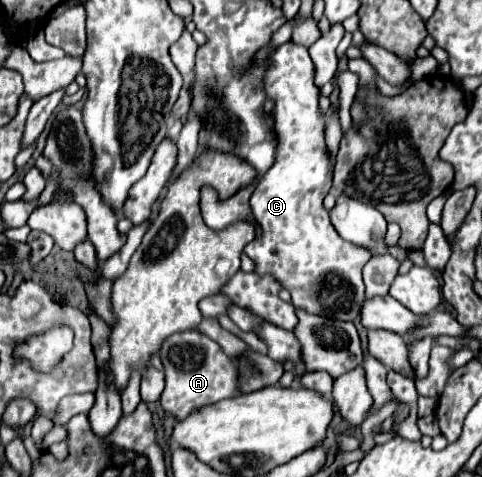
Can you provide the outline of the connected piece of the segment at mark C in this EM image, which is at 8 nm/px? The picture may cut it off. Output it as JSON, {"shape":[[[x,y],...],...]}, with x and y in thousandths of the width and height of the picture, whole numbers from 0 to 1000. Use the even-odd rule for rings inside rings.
{"shape":[[[610,88],[585,92],[564,113],[564,138],[552,151],[552,197],[573,214],[568,247],[577,277],[577,335],[552,373],[535,386],[527,411],[519,415],[523,444],[544,474],[544,499],[523,503],[506,528],[531,549],[535,574],[564,574],[577,583],[593,608],[606,616],[606,637],[614,646],[631,646],[651,658],[701,667],[701,671],[739,671],[755,629],[755,595],[751,595],[751,562],[759,545],[768,545],[768,528],[751,520],[734,520],[734,512],[710,503],[693,482],[680,444],[668,432],[672,411],[689,394],[689,348],[672,302],[672,252],[660,231],[664,189],[651,180],[651,134],[639,117],[639,101],[618,96]]]}

